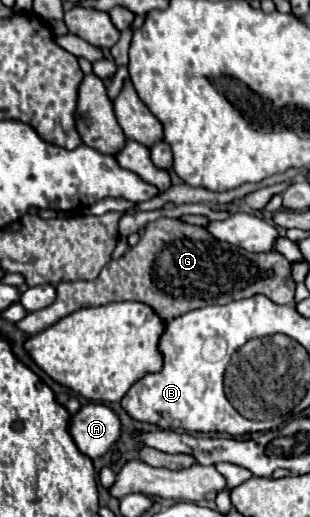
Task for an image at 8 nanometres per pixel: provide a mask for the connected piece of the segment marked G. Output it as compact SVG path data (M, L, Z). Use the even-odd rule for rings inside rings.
M158 218L146 226L140 242L122 258L110 260L96 280L60 282L56 286L56 302L44 310L30 312L18 322L18 328L32 336L80 308L122 300L144 302L164 320L172 320L196 308L228 304L256 294L264 294L276 304L292 304L294 290L292 266L280 252L252 254L216 240L202 226L192 226L174 218Z

